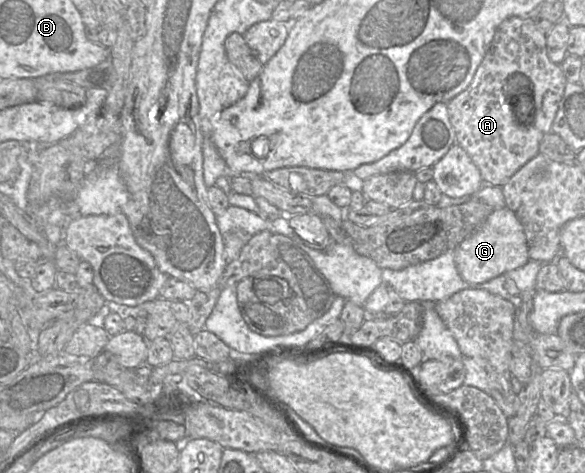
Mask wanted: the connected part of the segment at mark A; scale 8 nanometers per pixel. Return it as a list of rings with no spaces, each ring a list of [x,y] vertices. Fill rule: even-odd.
[[[510,17],[499,24],[470,85],[447,103],[456,144],[478,168],[484,184],[502,187],[524,164],[539,154],[540,141],[551,132],[566,84],[560,65],[548,58],[546,35],[531,18]]]

